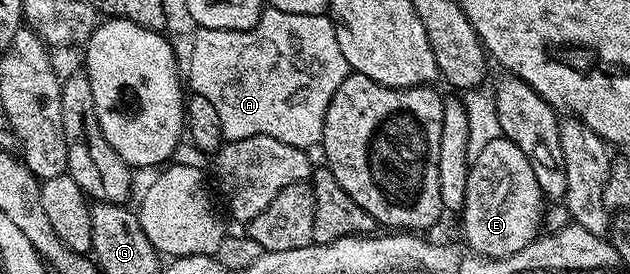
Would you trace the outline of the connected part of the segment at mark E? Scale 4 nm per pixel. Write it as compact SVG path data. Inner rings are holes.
M505 138L497 139L488 141L479 152L477 149L473 157L460 219L462 219L462 232L470 243L471 253L504 258L508 254L516 254L516 250L528 246L528 242L532 242L540 234L540 225L544 220L544 197L540 186L536 183L536 174L532 174L532 162L524 154L524 150L520 150L516 142Z

